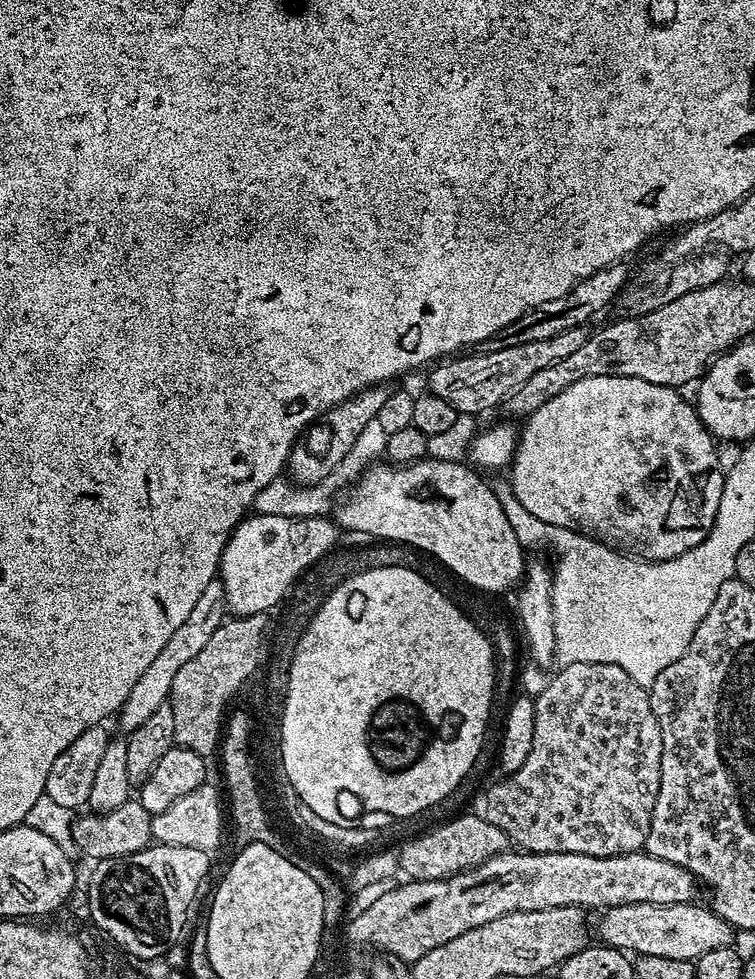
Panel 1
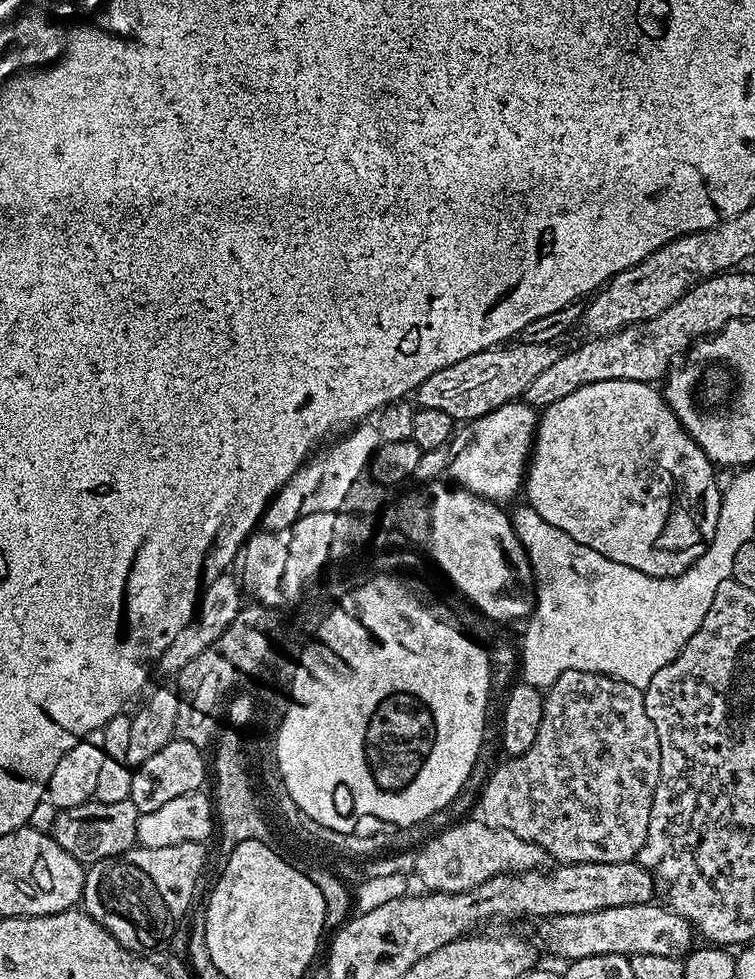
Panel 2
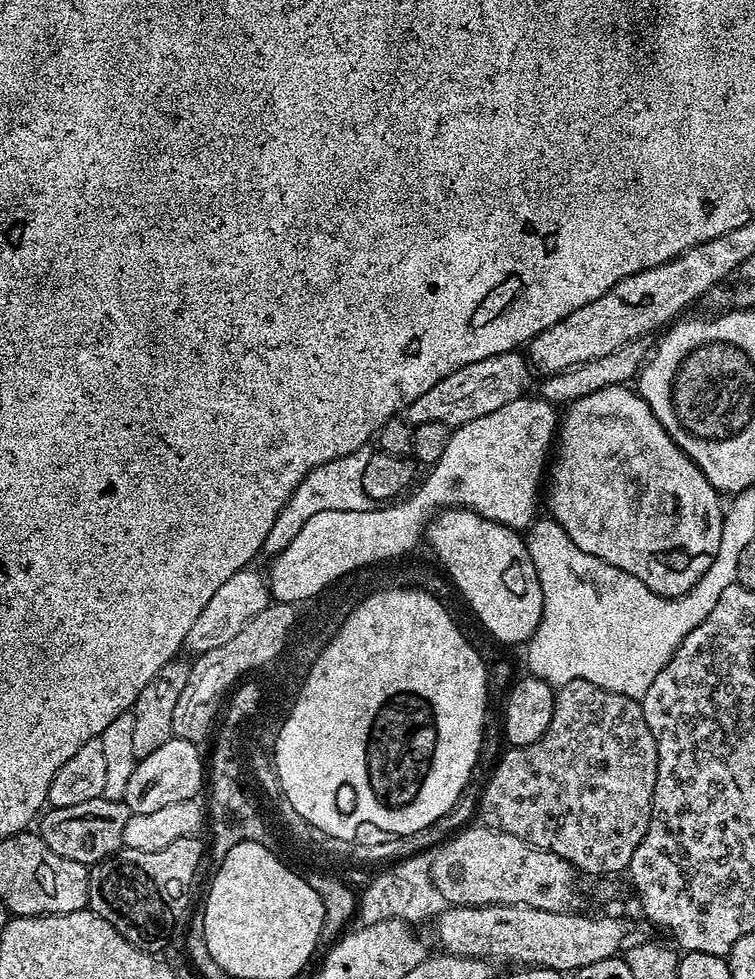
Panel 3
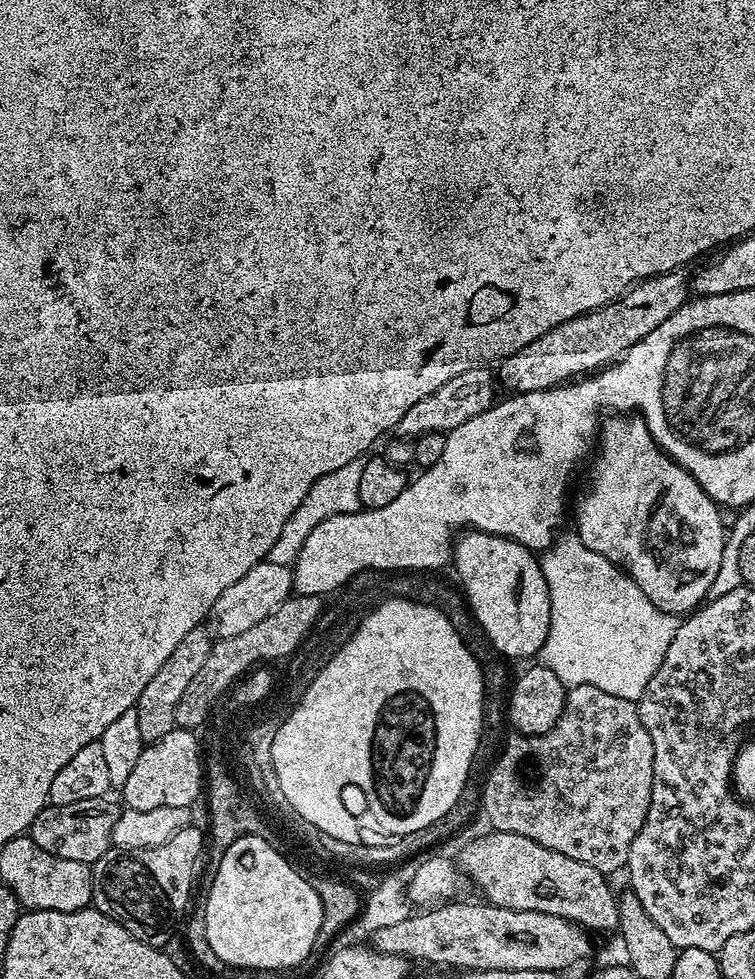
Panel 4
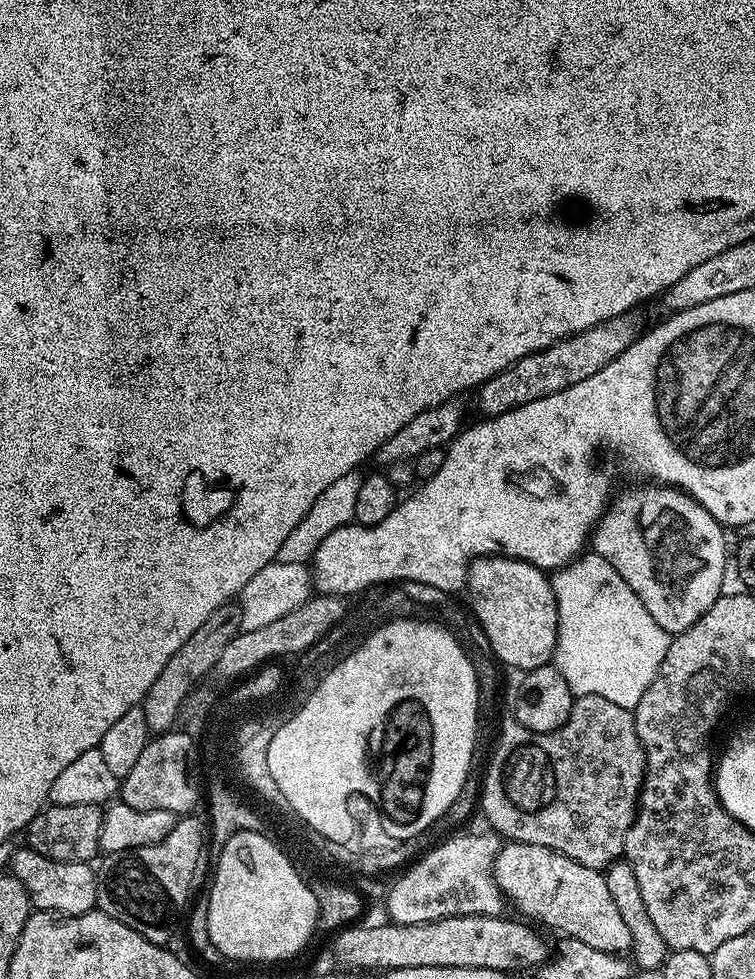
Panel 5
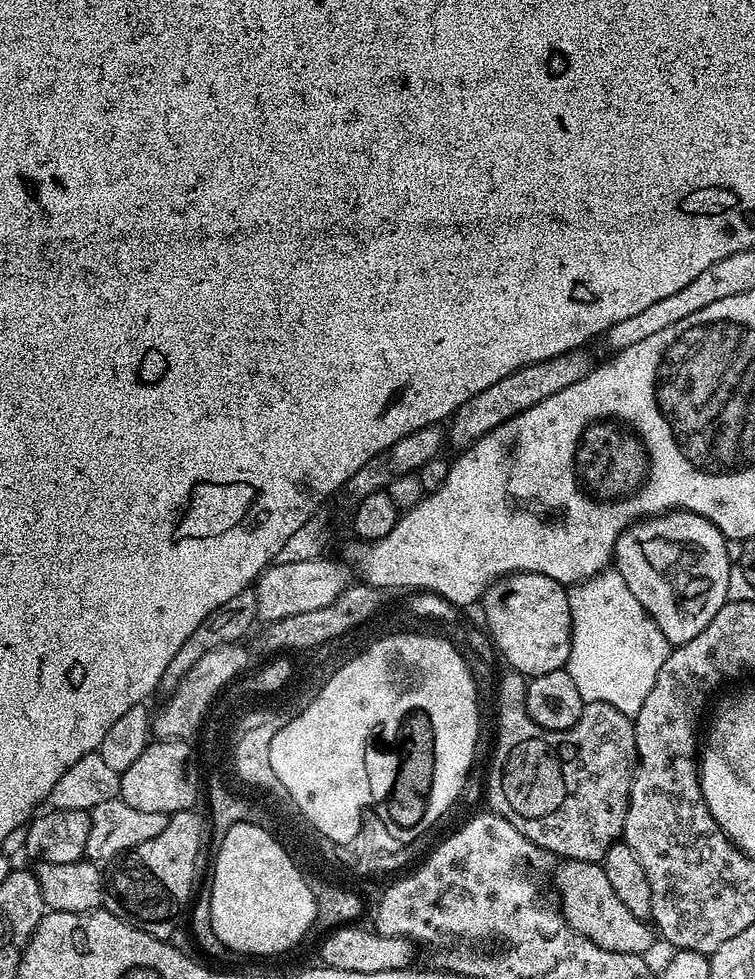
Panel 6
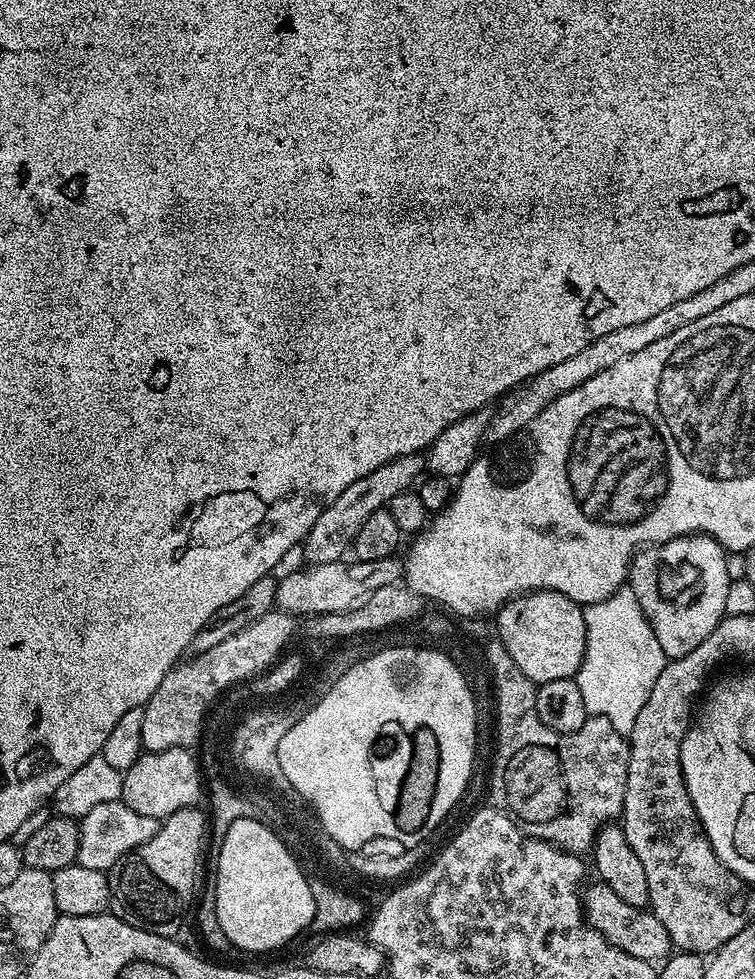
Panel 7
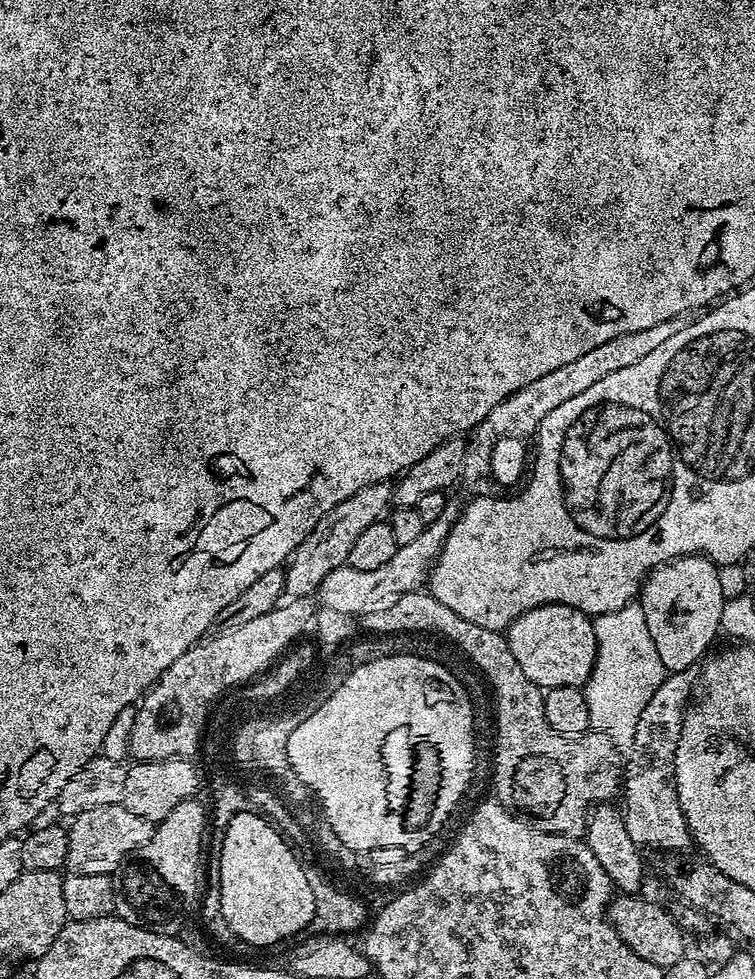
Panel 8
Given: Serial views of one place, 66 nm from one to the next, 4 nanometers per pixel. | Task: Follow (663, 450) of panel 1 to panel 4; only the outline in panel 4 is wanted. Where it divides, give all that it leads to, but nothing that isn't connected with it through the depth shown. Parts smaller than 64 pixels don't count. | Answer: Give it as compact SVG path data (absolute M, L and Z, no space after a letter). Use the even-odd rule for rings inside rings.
M612 414L609 416L612 417L605 424L603 421L598 428L600 445L597 448L595 445L594 455L591 457L591 460L593 460L592 469L588 472L588 489L585 490L584 497L576 504L577 510L580 511L580 521L577 522L576 528L574 528L574 534L583 544L587 544L590 550L603 552L604 557L607 560L611 560L620 571L627 572L631 580L641 588L642 594L646 594L648 601L654 606L658 606L660 612L672 614L691 613L700 607L702 601L712 591L712 582L716 577L716 568L722 562L722 554L724 553L726 523L724 524L723 518L716 513L719 512L717 505L709 501L706 490L702 490L698 486L698 482L692 479L691 474L685 472L682 466L672 463L672 459L662 449L656 447L654 438L641 416L638 414Z

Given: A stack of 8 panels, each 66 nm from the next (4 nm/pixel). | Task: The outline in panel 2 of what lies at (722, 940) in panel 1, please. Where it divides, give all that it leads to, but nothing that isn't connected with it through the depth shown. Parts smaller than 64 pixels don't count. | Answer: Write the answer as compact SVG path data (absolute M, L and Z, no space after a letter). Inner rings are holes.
M663 903L614 906L610 910L598 910L586 914L553 916L545 919L540 928L544 944L564 962L578 958L590 958L594 954L618 954L619 956L641 956L658 954L662 958L679 960L694 947L692 923L682 918L675 910Z

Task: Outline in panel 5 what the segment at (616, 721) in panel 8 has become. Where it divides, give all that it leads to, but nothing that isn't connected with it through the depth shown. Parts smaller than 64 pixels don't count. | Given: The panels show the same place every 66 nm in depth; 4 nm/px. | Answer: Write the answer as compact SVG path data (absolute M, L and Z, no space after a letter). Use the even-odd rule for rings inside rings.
M581 554L564 567L555 569L550 579L554 598L558 602L558 638L554 666L562 678L566 678L573 697L607 698L617 706L634 710L642 694L646 694L650 682L654 682L658 666L662 666L662 658L666 658L670 633L662 630L658 622L654 622L646 606L642 606L638 594L634 594L634 590L622 582L622 574L618 574L618 570L614 570L606 558Z

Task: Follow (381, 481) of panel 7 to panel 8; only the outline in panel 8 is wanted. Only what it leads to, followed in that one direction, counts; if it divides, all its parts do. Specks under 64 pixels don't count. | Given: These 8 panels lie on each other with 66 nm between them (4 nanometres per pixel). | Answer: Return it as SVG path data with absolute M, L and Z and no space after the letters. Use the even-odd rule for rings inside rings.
M389 481L374 483L358 490L357 494L352 494L345 502L340 502L324 515L318 525L314 526L314 530L292 553L288 567L285 569L285 593L293 599L312 596L319 589L322 579L326 578L331 570L341 568L347 563L350 551L354 548L359 535L387 513L393 500L394 488Z

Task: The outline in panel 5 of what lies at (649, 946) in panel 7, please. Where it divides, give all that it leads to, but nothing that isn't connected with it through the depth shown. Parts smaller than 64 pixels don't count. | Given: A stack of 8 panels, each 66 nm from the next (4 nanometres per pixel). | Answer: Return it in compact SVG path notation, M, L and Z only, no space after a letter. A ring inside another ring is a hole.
M509 841L496 855L493 872L499 888L511 905L513 902L522 912L520 914L523 917L554 928L569 939L582 941L603 952L622 954L631 947L630 930L599 869L582 866L549 847Z

